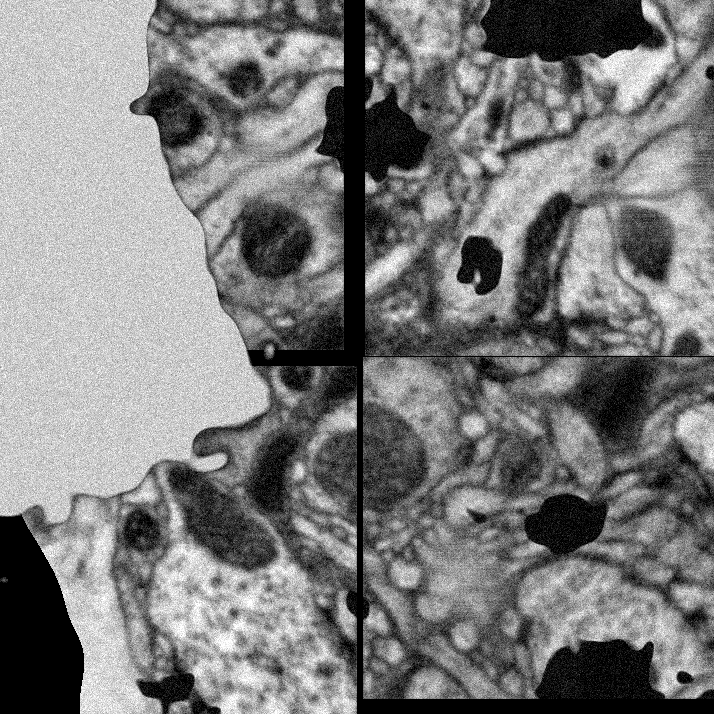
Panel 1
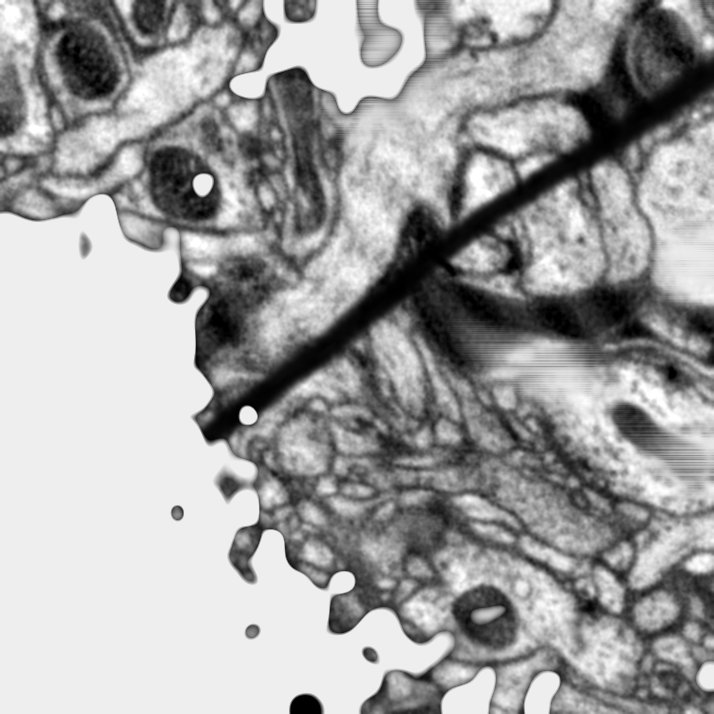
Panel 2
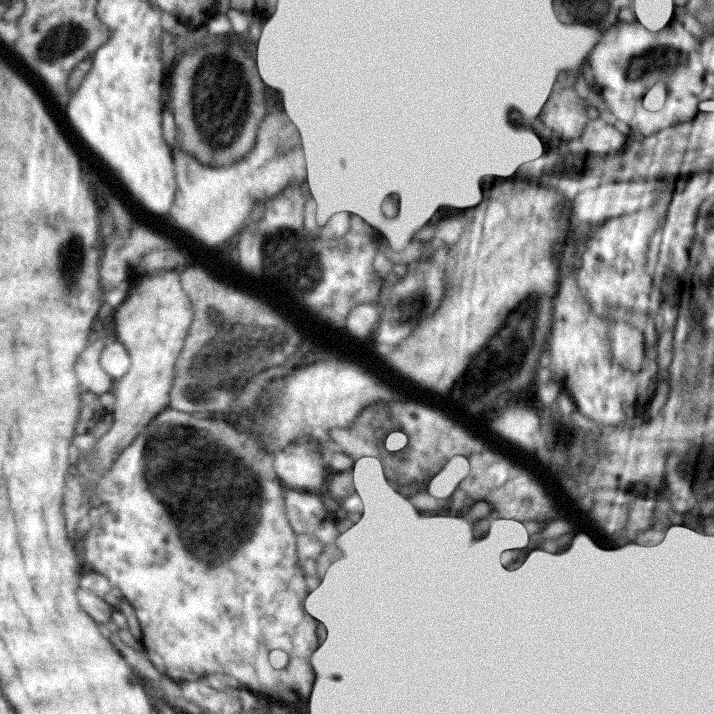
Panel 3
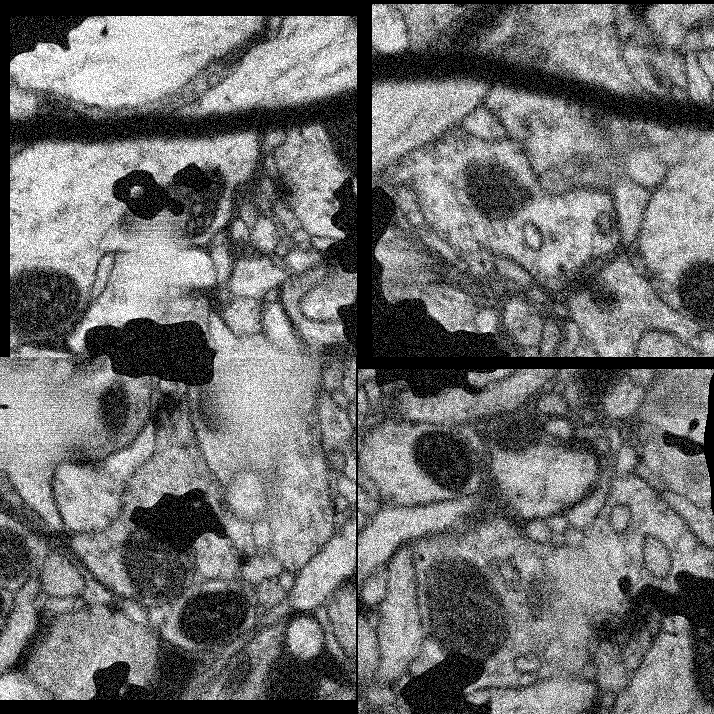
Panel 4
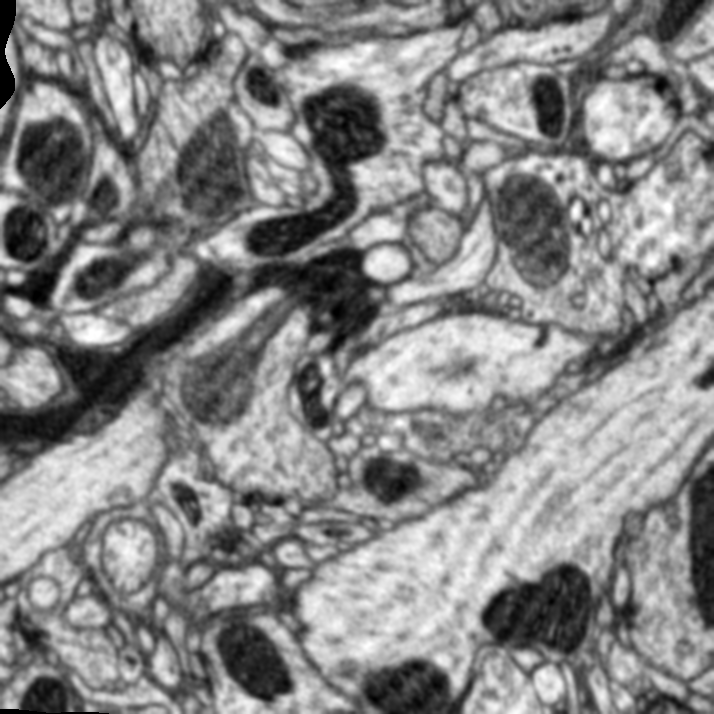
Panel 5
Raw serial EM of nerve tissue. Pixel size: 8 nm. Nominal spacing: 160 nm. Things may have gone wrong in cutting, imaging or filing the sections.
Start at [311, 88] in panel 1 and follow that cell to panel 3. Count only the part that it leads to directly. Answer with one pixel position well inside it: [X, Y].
[206, 210]

